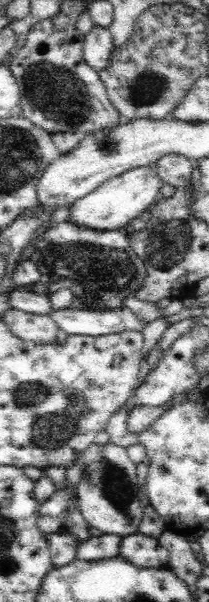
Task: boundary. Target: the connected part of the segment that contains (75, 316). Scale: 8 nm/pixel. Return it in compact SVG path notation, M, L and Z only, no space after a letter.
M128 307L54 309L49 317L66 334L80 336L106 336L128 331L142 332L148 324Z

